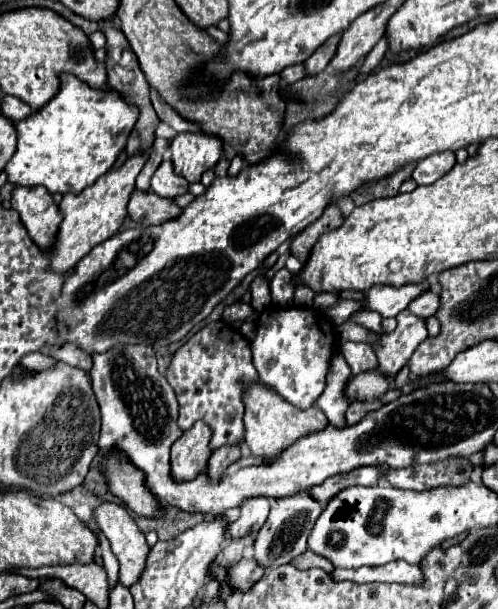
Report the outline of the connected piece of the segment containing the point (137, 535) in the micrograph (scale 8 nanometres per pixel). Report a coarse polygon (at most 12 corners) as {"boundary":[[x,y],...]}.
{"boundary":[[118,504],[94,510],[120,562],[120,582],[136,584],[150,552],[134,518]]}

